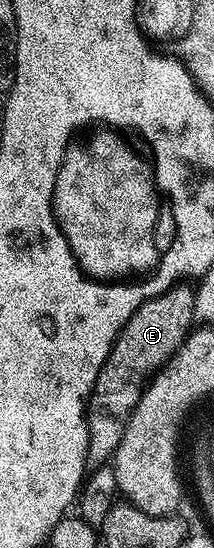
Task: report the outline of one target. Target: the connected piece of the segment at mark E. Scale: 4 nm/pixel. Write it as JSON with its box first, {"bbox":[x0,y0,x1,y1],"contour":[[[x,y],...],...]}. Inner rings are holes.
{"bbox":[85,283,197,461],"contour":[[[192,283],[172,284],[167,291],[143,301],[139,310],[131,314],[131,318],[117,335],[117,341],[95,378],[89,392],[89,403],[85,406],[90,461],[108,461],[116,452],[123,438],[125,422],[141,397],[141,389],[153,373],[172,358],[175,350],[194,327],[196,298],[197,293]]]}

